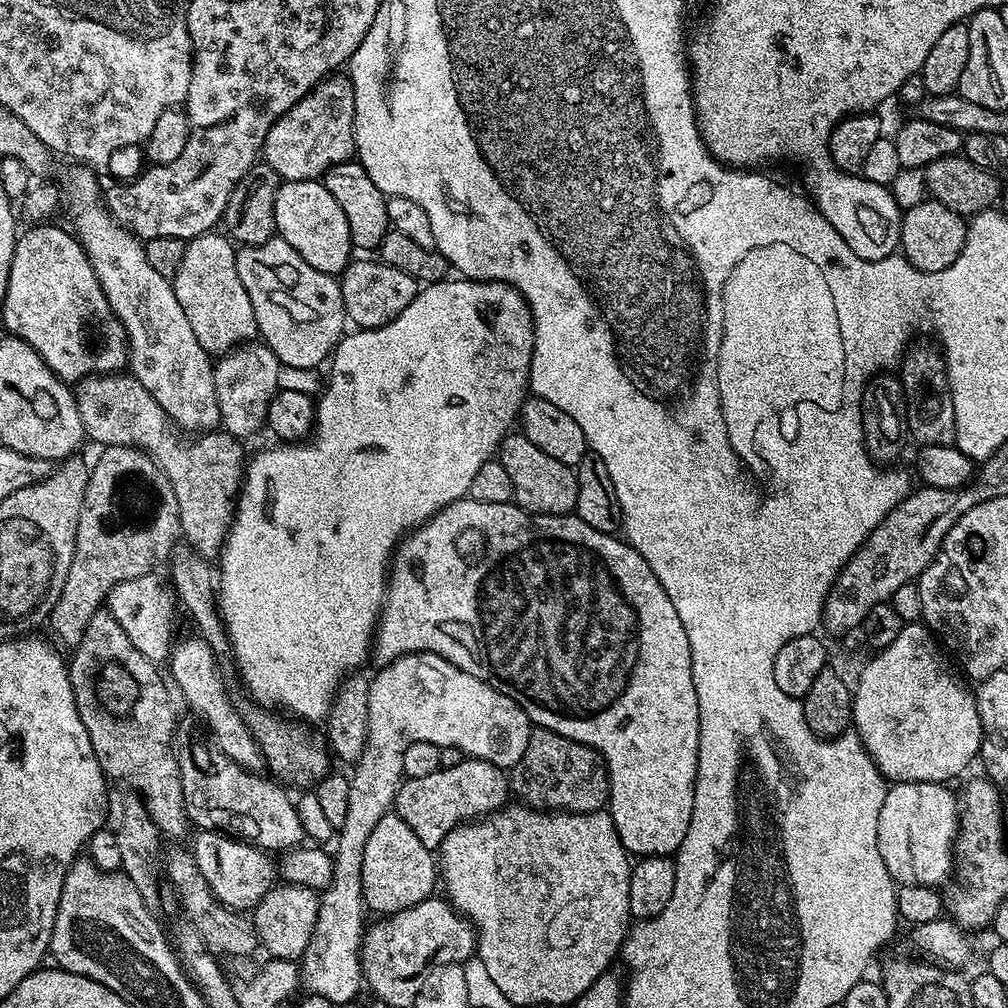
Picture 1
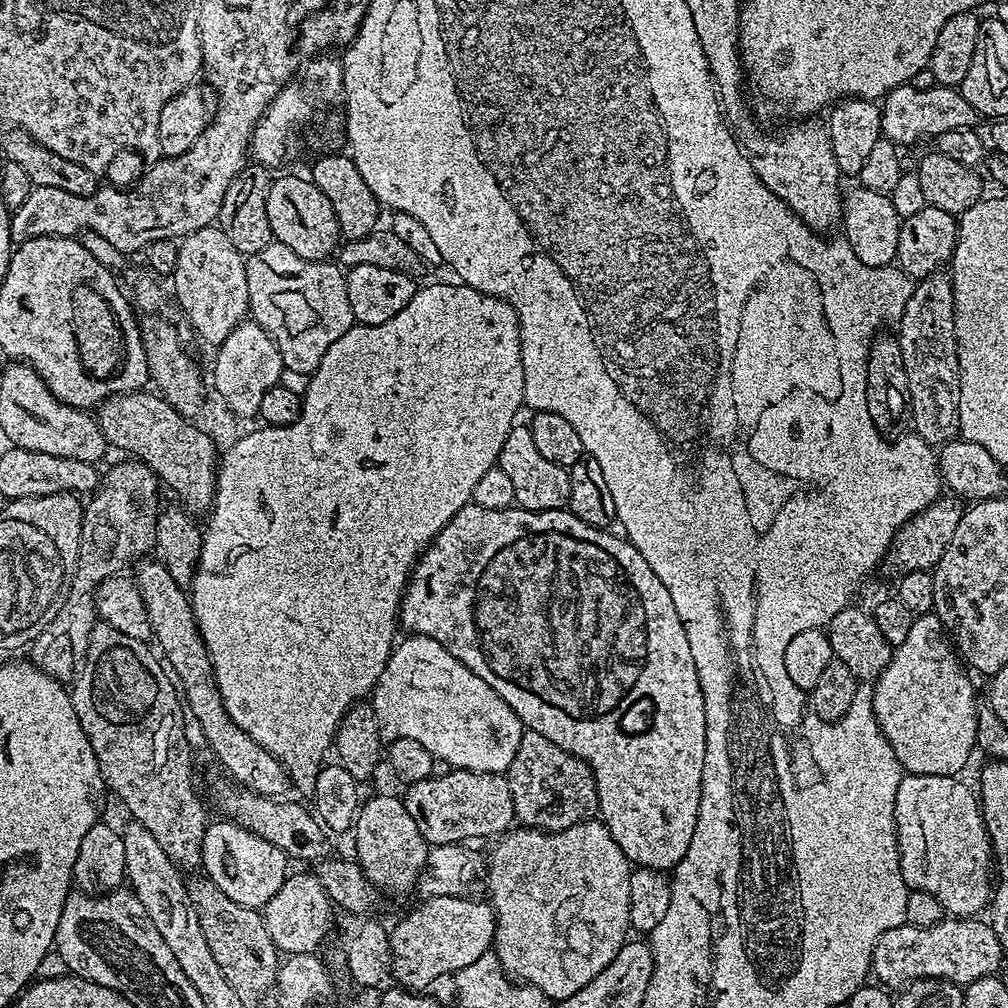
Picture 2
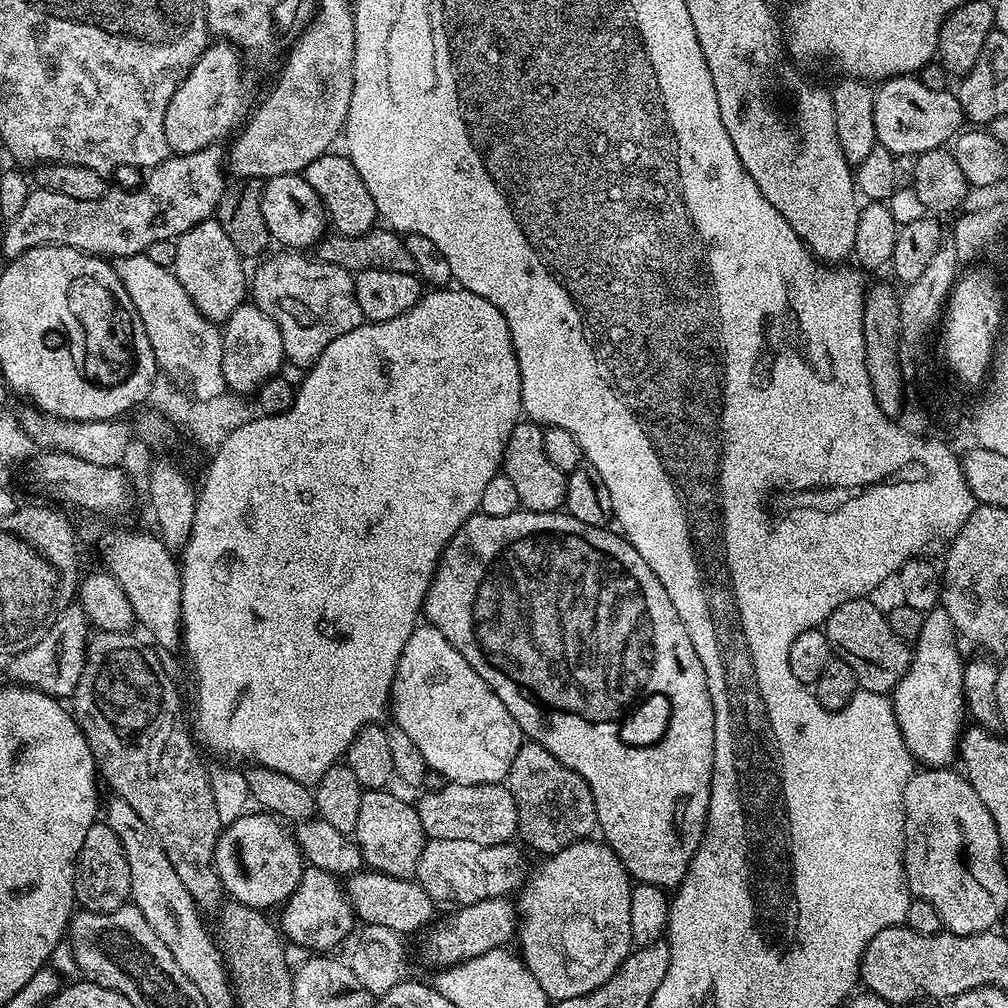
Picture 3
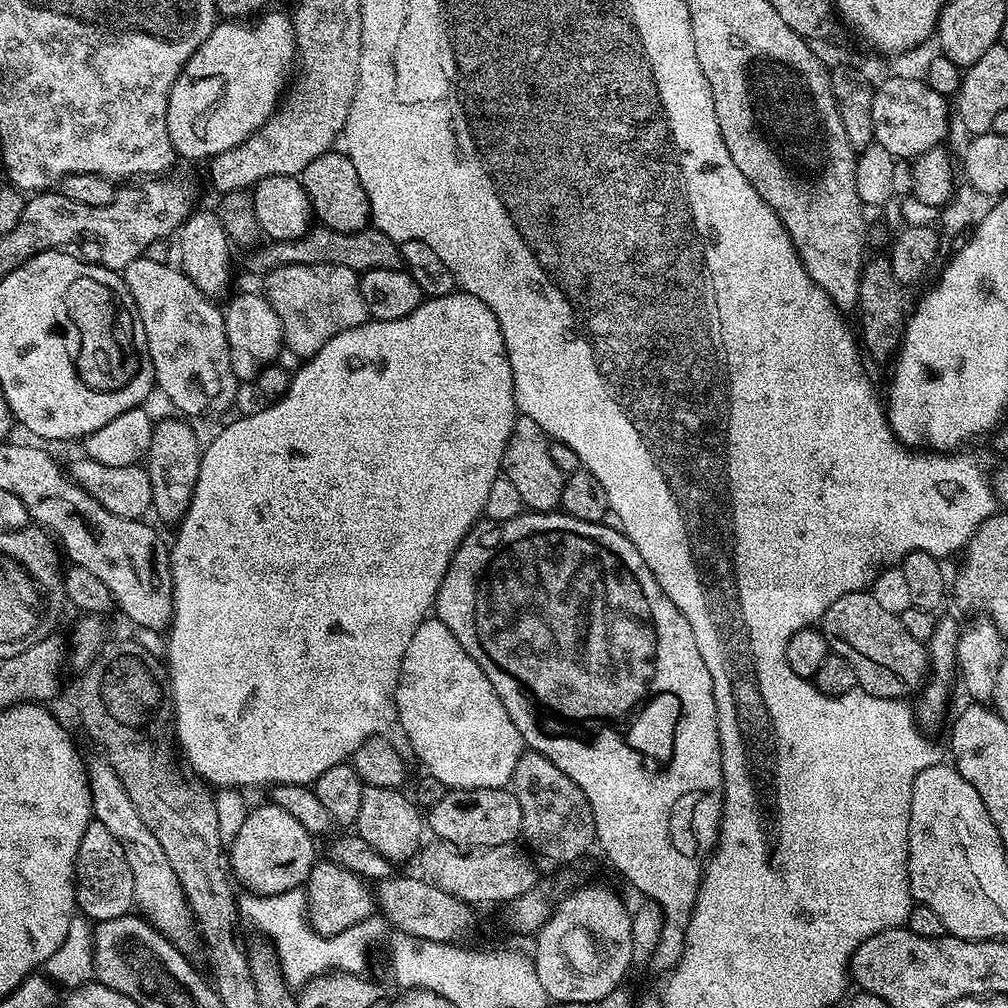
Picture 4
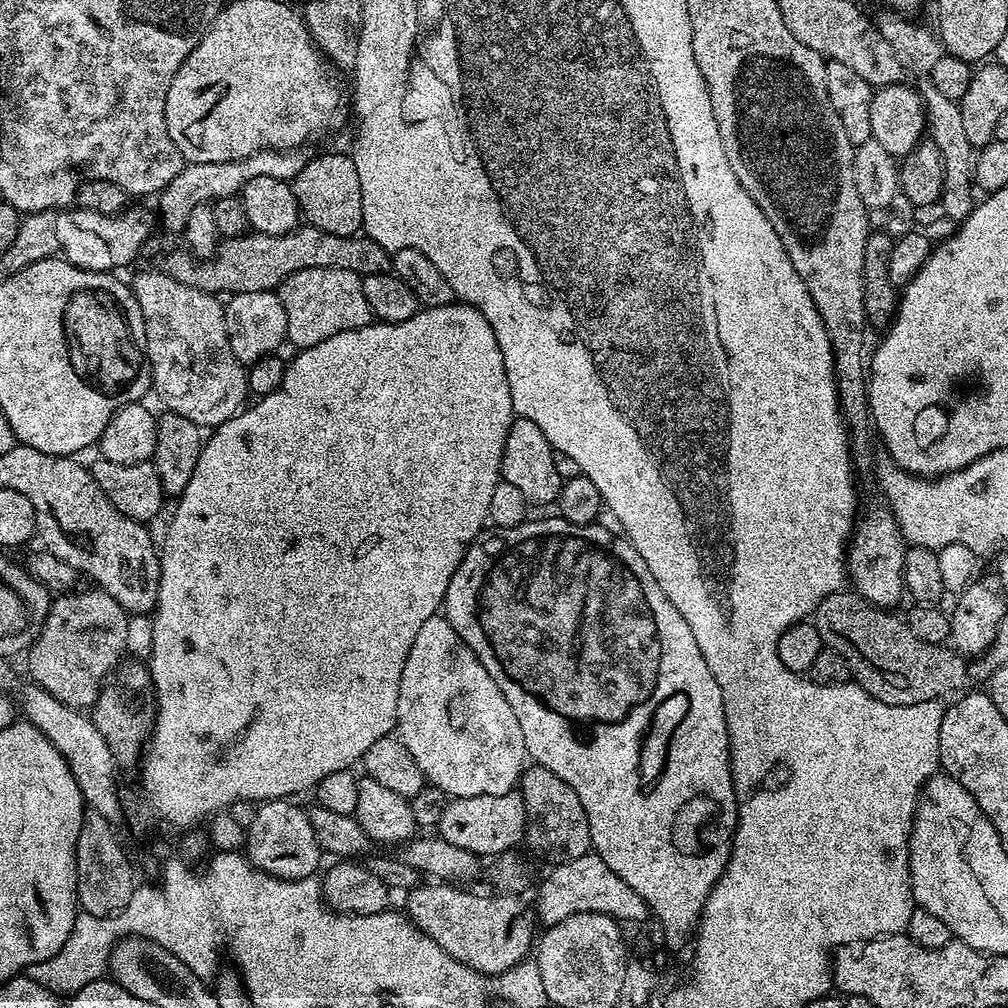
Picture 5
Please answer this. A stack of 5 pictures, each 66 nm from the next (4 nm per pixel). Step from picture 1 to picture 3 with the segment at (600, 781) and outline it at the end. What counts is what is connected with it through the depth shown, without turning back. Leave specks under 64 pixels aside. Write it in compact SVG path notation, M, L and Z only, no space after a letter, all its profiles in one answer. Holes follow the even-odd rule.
M521 743L518 754L514 754L514 762L510 762L506 787L518 810L519 839L524 839L534 851L544 852L540 854L562 850L574 842L589 839L597 831L594 794L590 794L590 786L578 773L570 770L570 766L562 766L562 762L558 762L558 758L554 758L554 754L550 754L550 750L546 750L541 744Z

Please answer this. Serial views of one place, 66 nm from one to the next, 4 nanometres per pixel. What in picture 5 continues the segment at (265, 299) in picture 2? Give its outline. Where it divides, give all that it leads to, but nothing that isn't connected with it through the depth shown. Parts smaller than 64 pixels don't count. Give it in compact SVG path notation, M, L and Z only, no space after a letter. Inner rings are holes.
M298 270L281 282L278 295L286 310L287 339L293 340L297 349L318 346L318 342L334 338L334 334L342 334L342 330L358 330L374 320L370 302L366 302L366 294L362 294L362 277L350 270Z

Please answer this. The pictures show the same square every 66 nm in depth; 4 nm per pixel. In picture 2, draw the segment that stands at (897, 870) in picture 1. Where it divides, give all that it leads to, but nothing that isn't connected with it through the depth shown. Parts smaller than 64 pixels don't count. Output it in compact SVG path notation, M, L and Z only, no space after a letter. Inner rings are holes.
M904 774L894 798L894 820L900 870L909 889L934 894L949 917L979 917L994 891L994 853L977 793L956 776Z

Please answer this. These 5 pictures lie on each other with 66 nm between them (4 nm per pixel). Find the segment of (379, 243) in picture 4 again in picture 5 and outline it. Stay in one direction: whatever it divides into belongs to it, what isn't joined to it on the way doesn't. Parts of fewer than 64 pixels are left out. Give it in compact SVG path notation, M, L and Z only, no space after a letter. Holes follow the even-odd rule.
M298 226L286 234L249 231L242 236L230 236L221 239L216 245L216 252L210 258L194 256L187 250L171 252L163 257L163 272L186 286L194 286L198 290L213 294L271 292L279 289L287 276L307 268L350 270L363 278L389 271L392 266L390 253L366 235L326 234L326 230L311 226Z

